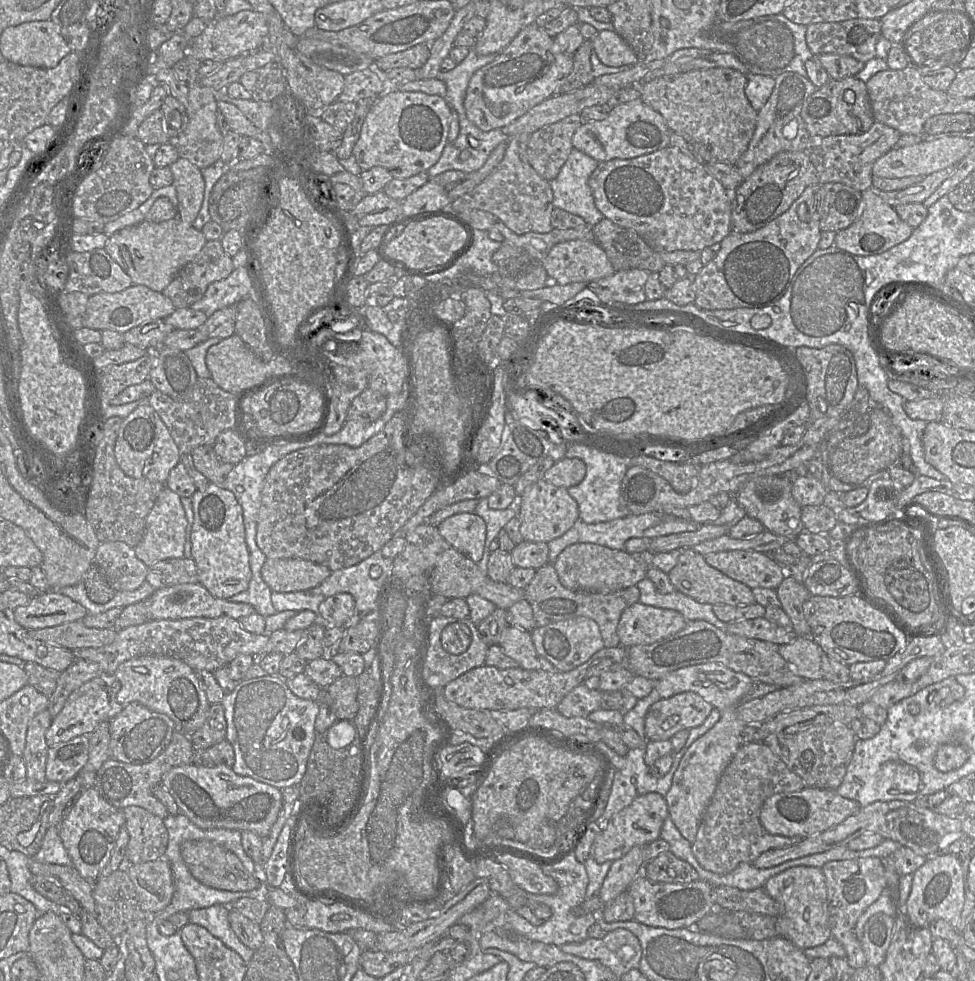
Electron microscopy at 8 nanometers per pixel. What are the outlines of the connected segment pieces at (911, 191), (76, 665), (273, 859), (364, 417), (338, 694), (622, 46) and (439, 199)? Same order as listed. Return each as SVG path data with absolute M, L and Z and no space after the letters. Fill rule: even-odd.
M950 166L929 174L915 185L899 191L879 192L880 197L886 204L896 207L901 204L923 202L949 177L953 175L956 166Z
M75 660L59 674L55 691L49 697L48 711L53 719L63 709L70 694L87 681L103 675L98 664L87 660Z
M291 816L283 826L272 854L265 864L265 882L270 888L277 888L284 883L287 874L287 855L291 839Z
M368 387L353 399L347 412L347 420L372 423L382 416L386 407L386 396Z
M342 675L326 688L322 688L318 703L326 703L338 720L353 720L358 711L357 677Z
M598 31L591 42L593 52L606 66L634 66L639 62L637 54L615 31Z
M428 181L401 201L402 215L395 220L409 219L443 207L449 208L451 202L444 187Z

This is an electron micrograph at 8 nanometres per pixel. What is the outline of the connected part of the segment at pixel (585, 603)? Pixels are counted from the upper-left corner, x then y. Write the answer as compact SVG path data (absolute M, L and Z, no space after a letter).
M550 563L536 570L534 578L525 588L525 600L532 608L537 626L576 617L587 617L598 624L606 648L620 646L617 626L621 614L627 607L639 602L639 598L640 590L637 586L631 586L612 593L570 590L560 583L556 570Z

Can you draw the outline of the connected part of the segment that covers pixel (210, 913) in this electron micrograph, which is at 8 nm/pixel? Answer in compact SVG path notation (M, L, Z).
M214 904L207 908L188 911L188 918L189 922L206 928L214 937L237 952L248 963L254 951L244 945L232 930L229 921L230 910L229 906Z

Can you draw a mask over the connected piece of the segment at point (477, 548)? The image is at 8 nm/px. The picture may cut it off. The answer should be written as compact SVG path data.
M475 513L454 514L437 525L440 535L476 564L484 553L486 523Z

